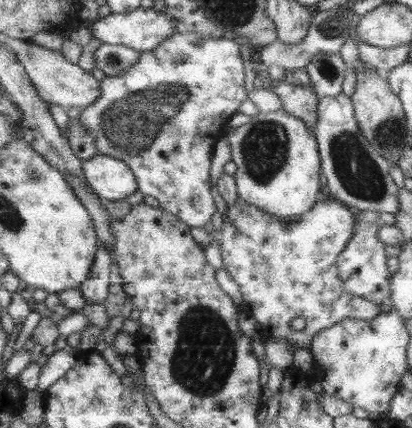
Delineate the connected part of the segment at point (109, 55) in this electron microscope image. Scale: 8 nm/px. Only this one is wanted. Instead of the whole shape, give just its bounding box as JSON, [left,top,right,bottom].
[97,45,141,77]

